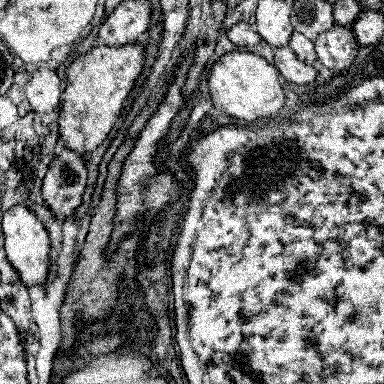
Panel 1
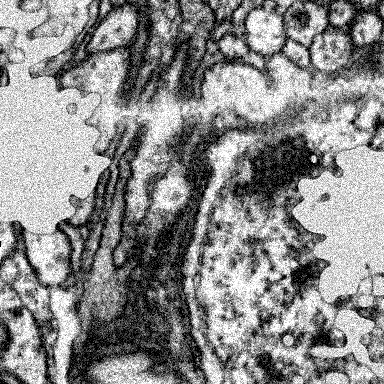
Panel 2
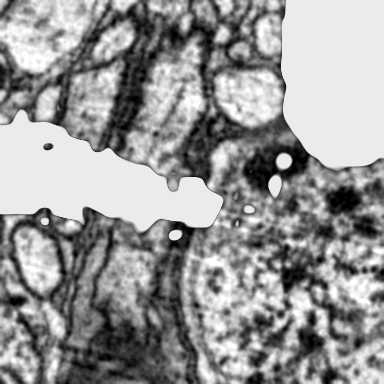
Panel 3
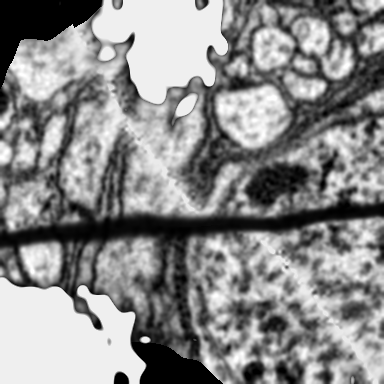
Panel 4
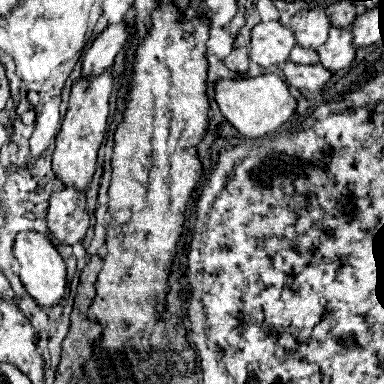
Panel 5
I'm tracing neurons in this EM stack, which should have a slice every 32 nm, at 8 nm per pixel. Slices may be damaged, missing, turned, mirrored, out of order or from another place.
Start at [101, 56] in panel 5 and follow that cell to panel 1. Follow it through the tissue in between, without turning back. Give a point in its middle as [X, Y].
[130, 23]

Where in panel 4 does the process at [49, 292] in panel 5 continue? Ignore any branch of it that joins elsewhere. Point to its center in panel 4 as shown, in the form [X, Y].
[43, 256]

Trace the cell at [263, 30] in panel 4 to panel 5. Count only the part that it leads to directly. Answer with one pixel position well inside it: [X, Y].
[271, 44]

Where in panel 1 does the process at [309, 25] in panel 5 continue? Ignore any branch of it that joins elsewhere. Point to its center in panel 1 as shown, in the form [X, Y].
[309, 16]

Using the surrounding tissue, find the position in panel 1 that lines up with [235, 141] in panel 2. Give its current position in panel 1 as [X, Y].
[225, 138]

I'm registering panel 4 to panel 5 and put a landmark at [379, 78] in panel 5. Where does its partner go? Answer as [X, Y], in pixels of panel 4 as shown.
[380, 90]

